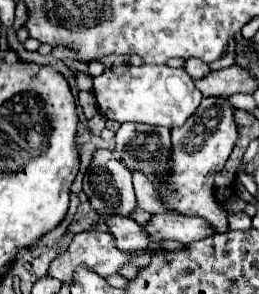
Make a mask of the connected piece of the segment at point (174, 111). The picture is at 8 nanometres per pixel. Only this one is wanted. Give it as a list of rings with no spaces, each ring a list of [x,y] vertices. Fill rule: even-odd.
[[[122,64],[106,68],[100,76],[94,78],[94,96],[98,100],[100,112],[110,120],[158,124],[166,128],[182,126],[196,112],[202,100],[202,92],[194,86],[194,80],[190,74],[186,74],[184,68],[150,64]]]

